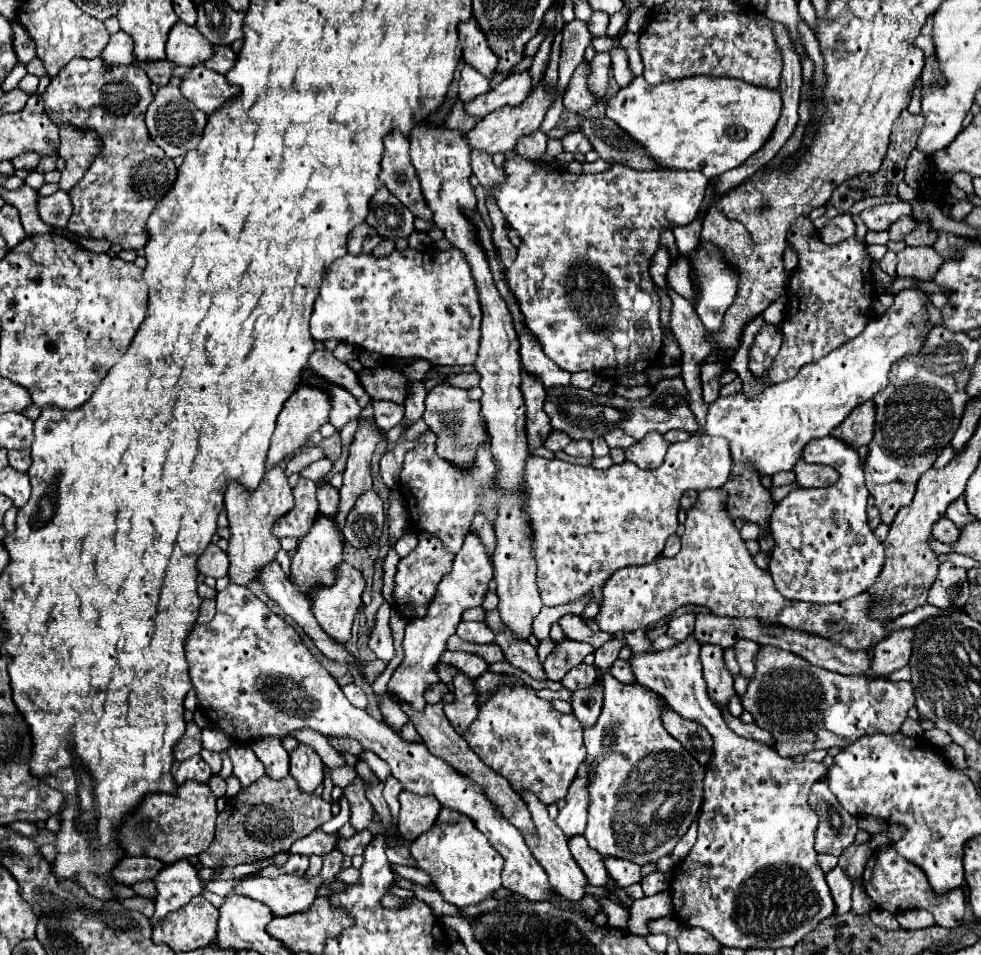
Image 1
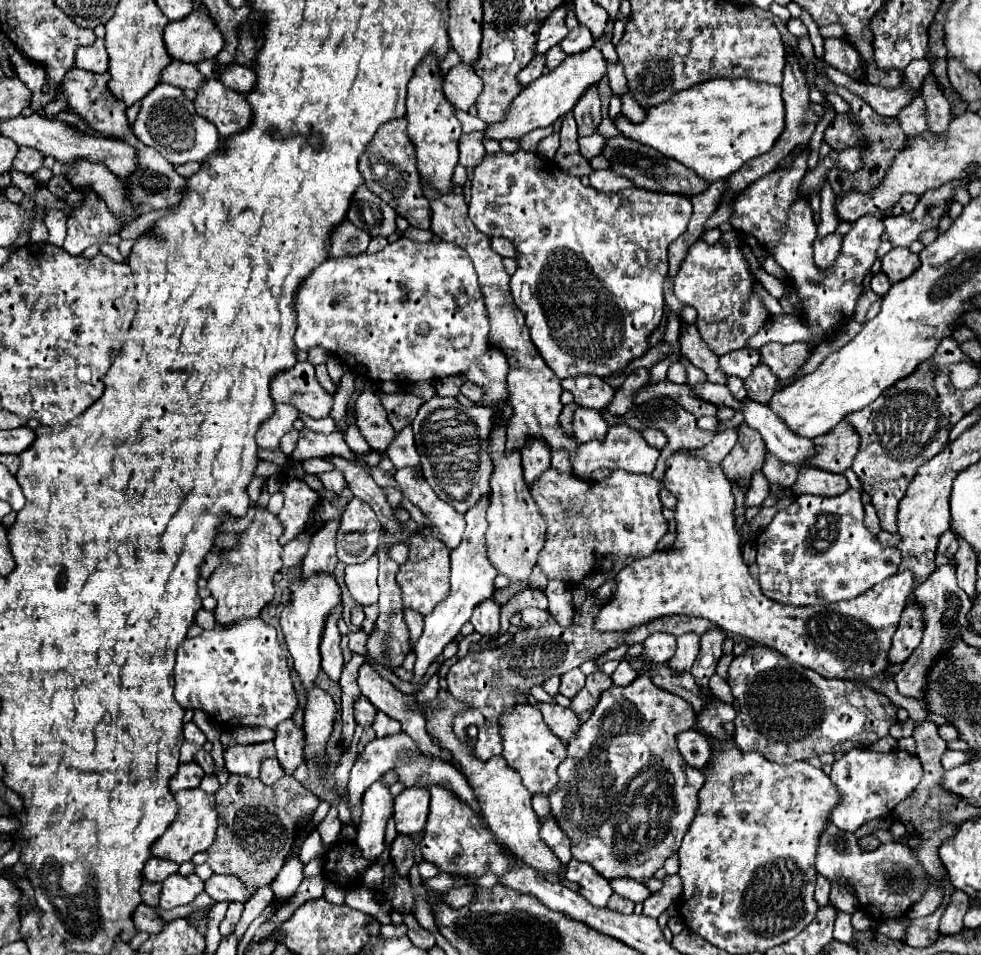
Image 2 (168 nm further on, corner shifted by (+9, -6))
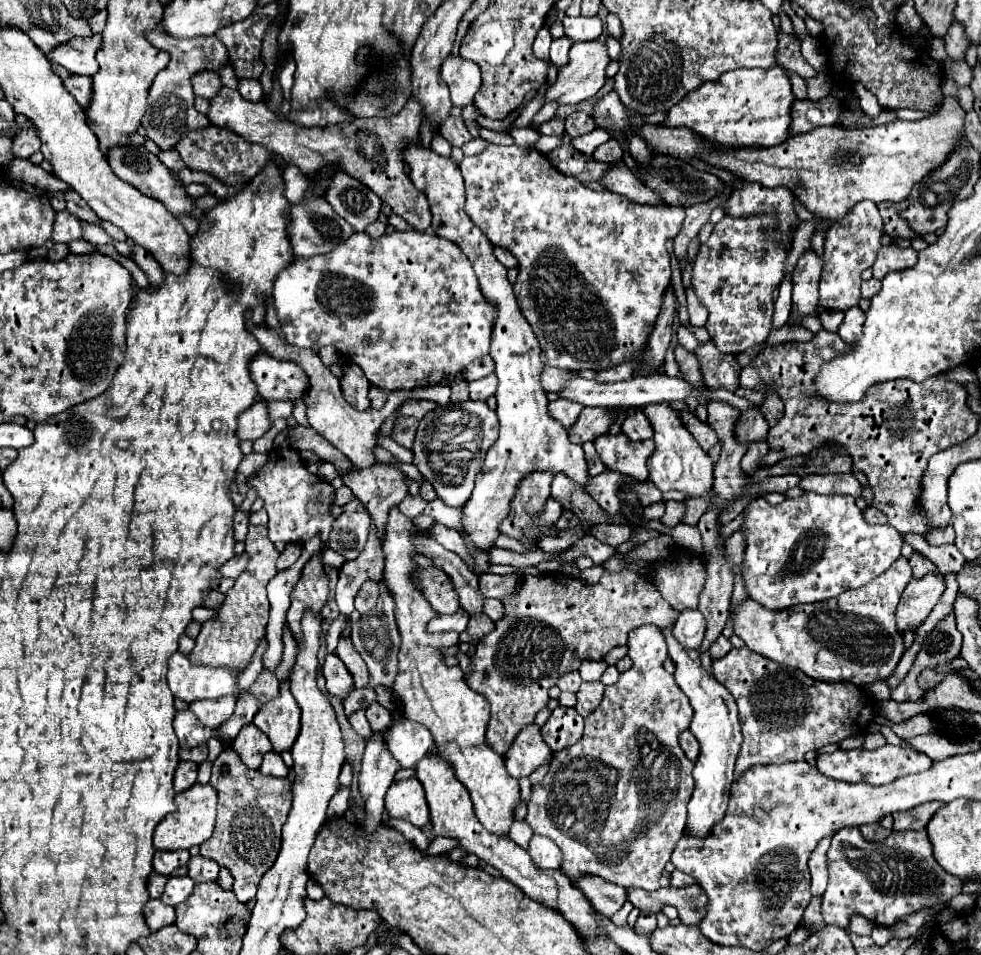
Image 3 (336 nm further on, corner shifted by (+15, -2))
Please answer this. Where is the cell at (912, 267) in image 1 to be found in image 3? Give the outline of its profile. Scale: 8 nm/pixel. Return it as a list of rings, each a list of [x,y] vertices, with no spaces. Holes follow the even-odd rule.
[[[893,244],[881,248],[873,264],[873,278],[883,280],[887,272],[911,268],[917,262],[917,252],[913,248],[897,248]]]

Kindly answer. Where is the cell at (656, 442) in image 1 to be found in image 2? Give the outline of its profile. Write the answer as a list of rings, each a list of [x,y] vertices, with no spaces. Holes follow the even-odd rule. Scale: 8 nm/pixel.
[[[611,426],[605,440],[591,440],[585,444],[579,444],[579,452],[575,456],[571,456],[571,464],[573,464],[573,474],[581,480],[589,480],[591,472],[599,470],[599,468],[609,468],[609,470],[627,470],[627,472],[635,472],[635,474],[651,474],[655,468],[655,462],[659,458],[659,450],[655,450],[653,446],[649,446],[643,436],[629,428],[629,426]]]

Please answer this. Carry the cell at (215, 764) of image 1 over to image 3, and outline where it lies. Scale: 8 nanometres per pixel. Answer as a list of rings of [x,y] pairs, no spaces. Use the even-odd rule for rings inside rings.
[[[201,744],[201,746],[191,748],[191,750],[181,750],[179,756],[181,756],[181,760],[191,760],[195,764],[201,764],[207,760],[207,746]]]

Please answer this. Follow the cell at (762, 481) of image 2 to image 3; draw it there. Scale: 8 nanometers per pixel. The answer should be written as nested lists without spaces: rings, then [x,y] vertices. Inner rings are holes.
[[[765,440],[751,444],[749,450],[747,450],[747,454],[743,456],[741,468],[747,470],[747,474],[753,474],[753,472],[759,468],[759,462],[761,462],[761,458],[763,458],[767,452],[769,452],[769,446],[767,446]]]

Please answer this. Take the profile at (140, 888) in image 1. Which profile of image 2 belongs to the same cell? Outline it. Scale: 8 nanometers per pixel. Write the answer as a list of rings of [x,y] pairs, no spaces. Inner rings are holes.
[[[143,882],[141,886],[141,896],[147,906],[159,906],[159,892],[161,892],[159,882]]]

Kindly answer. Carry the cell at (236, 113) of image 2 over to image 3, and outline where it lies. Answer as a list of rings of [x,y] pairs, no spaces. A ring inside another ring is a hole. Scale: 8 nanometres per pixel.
[[[221,86],[217,96],[209,100],[207,118],[217,128],[229,128],[249,142],[271,148],[287,164],[295,164],[301,172],[311,176],[327,164],[339,164],[343,172],[369,186],[385,204],[393,208],[415,230],[425,230],[431,224],[427,196],[413,186],[405,174],[403,154],[419,138],[421,106],[409,98],[405,108],[389,118],[357,118],[351,124],[331,124],[325,128],[305,128],[277,118],[263,102],[249,102],[237,90]]]

